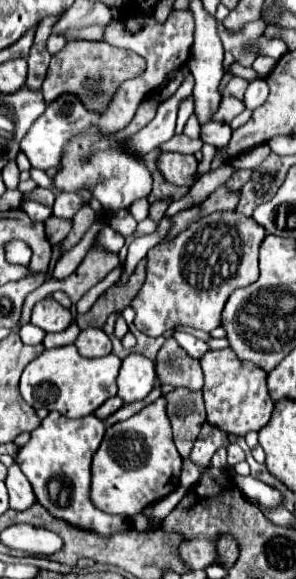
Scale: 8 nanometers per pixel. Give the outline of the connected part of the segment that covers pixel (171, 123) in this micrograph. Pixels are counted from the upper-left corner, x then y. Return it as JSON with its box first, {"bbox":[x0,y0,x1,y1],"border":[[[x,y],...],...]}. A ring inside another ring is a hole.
{"bbox":[127,72,194,155],"border":[[[189,72],[187,79],[183,81],[183,85],[175,91],[175,95],[159,105],[159,111],[153,117],[153,121],[147,127],[143,127],[141,131],[135,133],[133,139],[127,141],[127,147],[133,153],[137,153],[137,155],[147,155],[151,149],[155,149],[161,143],[169,141],[175,135],[173,129],[175,129],[175,119],[177,119],[179,103],[191,95],[193,87],[194,78]]]}

